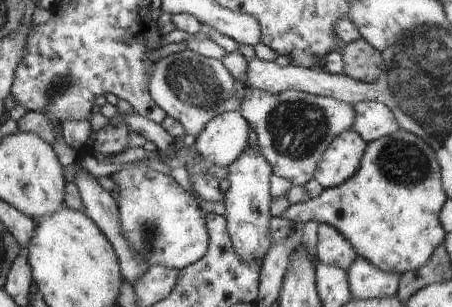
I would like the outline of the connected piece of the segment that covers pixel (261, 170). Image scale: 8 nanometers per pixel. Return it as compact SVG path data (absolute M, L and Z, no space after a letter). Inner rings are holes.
M247 146L244 152L226 168L229 190L224 193L226 230L234 252L245 263L262 261L270 250L268 220L271 218L270 177L274 174L259 150Z

